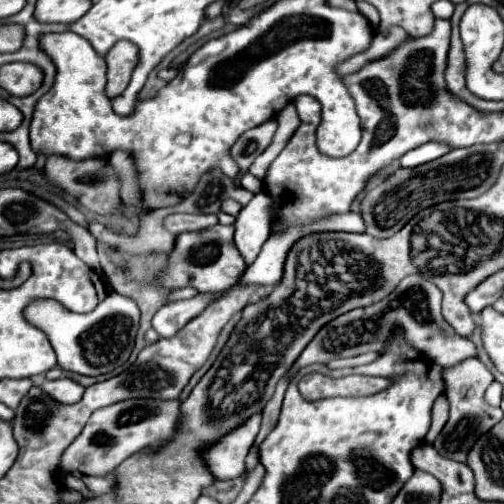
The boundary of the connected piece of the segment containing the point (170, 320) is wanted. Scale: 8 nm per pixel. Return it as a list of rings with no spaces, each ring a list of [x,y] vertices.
[[[198,293],[192,299],[184,299],[184,301],[174,301],[164,305],[152,319],[152,327],[161,338],[174,337],[190,319],[198,317],[198,313],[202,313],[210,301],[216,301],[218,297],[222,297],[220,293]]]

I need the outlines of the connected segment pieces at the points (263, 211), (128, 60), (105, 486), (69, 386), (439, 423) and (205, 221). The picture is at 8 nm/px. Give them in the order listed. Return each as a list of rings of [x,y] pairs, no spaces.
[[[260,191],[254,195],[254,199],[242,207],[242,211],[236,217],[236,235],[234,243],[244,257],[244,261],[250,265],[262,245],[266,243],[266,237],[270,237],[270,197],[268,193]]]
[[[118,41],[106,55],[107,83],[106,95],[111,99],[120,95],[138,65],[138,47],[130,41]]]
[[[106,475],[106,477],[82,477],[82,481],[84,481],[88,493],[92,493],[92,495],[104,495],[104,493],[110,493],[110,489],[112,489],[110,475]]]
[[[56,379],[56,381],[46,381],[42,385],[42,389],[54,397],[54,401],[62,403],[62,405],[74,405],[82,399],[82,393],[84,393],[84,387],[70,381],[70,379]]]
[[[442,395],[434,403],[434,409],[432,409],[432,427],[430,427],[430,431],[428,431],[426,437],[428,439],[434,439],[442,431],[442,427],[446,425],[446,421],[448,421],[448,401]]]
[[[174,213],[168,215],[164,225],[172,235],[196,231],[196,229],[208,229],[218,223],[216,215],[190,215],[190,213]]]

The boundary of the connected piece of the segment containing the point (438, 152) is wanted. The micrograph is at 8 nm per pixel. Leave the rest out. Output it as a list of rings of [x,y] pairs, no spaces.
[[[428,143],[428,145],[420,145],[416,147],[414,151],[410,151],[408,155],[404,155],[400,159],[402,167],[406,169],[414,169],[418,163],[428,163],[428,161],[434,161],[438,157],[442,157],[444,153],[448,153],[450,147],[444,145],[444,143]]]

